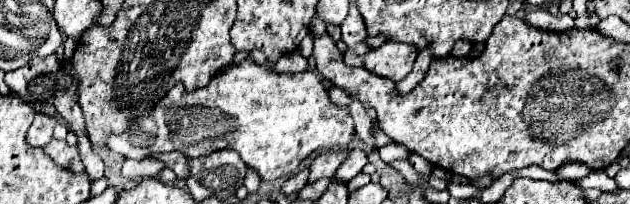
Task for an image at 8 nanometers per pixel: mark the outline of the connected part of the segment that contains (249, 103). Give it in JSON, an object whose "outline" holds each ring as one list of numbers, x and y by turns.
{"outline":[[250,60,226,66,206,88,198,88,194,92,186,92,184,86,174,86,162,106,154,110,154,118,142,122,142,126,122,134,112,136,108,148,124,158,144,160,150,152,182,152,184,156,196,158,202,154,210,154,214,150,236,150,242,160,256,168,262,180,274,182,286,174,292,174,304,158,308,158,314,150,326,148,334,152,342,152,350,146,354,138,354,122,350,112,344,106,336,106,330,102,328,92,322,84,322,76,316,70,306,70,300,74,276,74,264,66,256,66]]}

